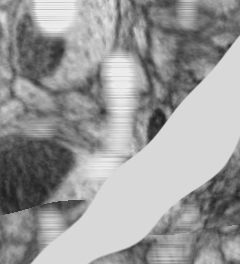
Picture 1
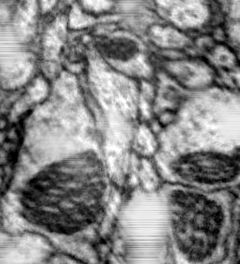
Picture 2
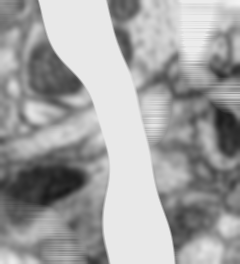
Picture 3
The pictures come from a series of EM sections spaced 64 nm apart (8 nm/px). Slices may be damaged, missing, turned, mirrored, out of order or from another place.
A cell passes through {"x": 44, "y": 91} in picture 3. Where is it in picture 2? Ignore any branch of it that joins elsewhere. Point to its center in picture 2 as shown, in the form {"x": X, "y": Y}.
{"x": 219, "y": 143}

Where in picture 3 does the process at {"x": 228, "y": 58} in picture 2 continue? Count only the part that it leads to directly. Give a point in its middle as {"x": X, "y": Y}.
{"x": 213, "y": 52}

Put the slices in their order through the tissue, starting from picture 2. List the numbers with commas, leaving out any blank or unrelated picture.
2, 1, 3

